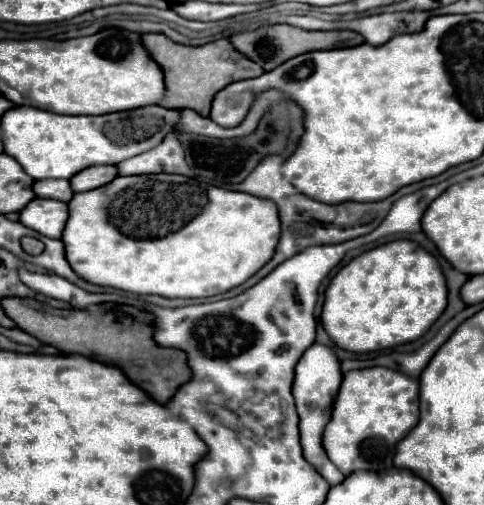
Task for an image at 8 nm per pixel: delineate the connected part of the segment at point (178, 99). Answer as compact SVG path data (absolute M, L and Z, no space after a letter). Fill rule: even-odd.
M148 33L142 35L142 45L146 47L148 55L154 57L154 61L158 61L164 79L166 79L166 93L164 99L158 103L166 109L192 109L202 117L208 117L210 113L210 103L212 97L224 89L226 85L240 81L240 79L252 79L264 73L264 69L246 59L244 55L240 55L230 43L228 39L218 39L214 43L206 43L200 47L188 47L188 45L178 45L174 41L170 41L164 35L156 35L156 33ZM180 53L182 53L182 71L180 71Z

